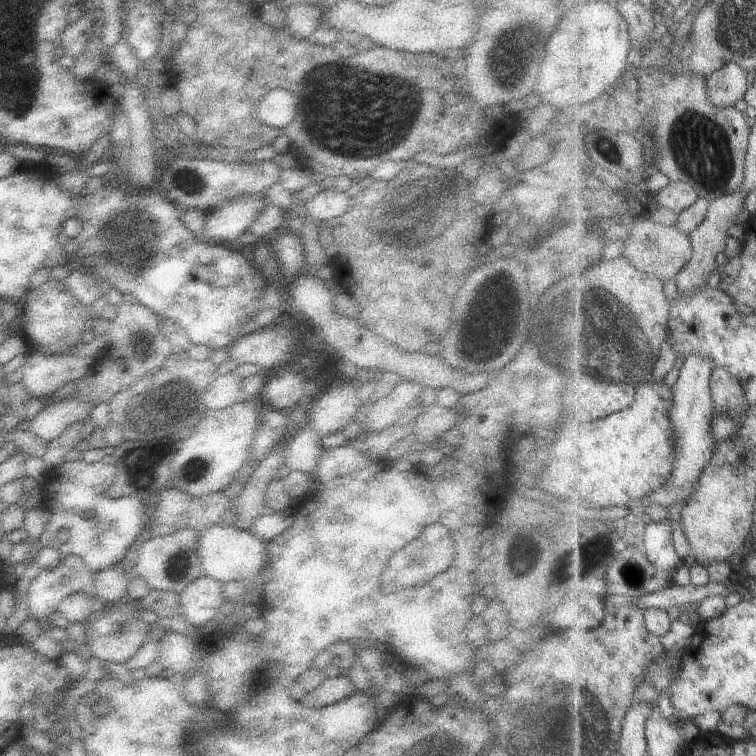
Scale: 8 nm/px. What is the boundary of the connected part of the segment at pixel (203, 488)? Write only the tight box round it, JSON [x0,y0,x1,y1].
[171,396,266,498]

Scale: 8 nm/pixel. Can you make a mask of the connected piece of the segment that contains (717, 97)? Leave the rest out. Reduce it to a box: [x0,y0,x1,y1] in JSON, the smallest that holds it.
[707,62,750,108]

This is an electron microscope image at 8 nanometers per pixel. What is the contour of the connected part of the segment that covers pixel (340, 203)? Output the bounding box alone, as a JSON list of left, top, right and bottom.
[302,186,351,225]

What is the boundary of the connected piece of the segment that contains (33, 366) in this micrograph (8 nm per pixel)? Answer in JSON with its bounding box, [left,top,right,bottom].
[22,351,93,399]

